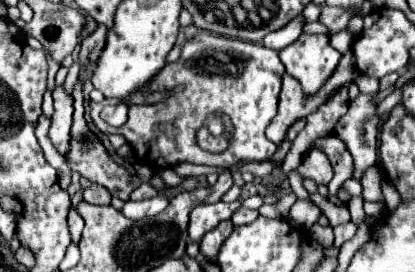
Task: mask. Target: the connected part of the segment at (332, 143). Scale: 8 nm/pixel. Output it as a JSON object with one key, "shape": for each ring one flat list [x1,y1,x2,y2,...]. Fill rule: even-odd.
{"shape":[[336,136,320,138,320,140,314,142,314,146,320,146,326,152,326,156,330,158,332,166,334,166,334,178,330,180,328,190,330,190,332,196,336,196,338,188,352,176,350,172,354,172,354,160,352,160,346,144]]}

